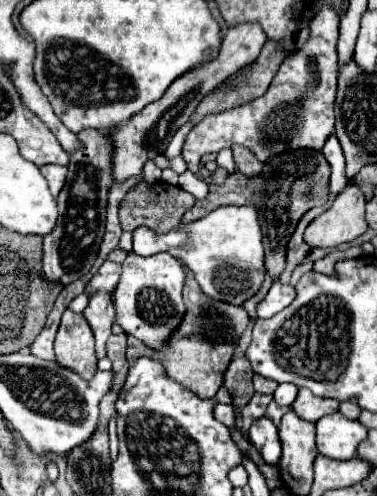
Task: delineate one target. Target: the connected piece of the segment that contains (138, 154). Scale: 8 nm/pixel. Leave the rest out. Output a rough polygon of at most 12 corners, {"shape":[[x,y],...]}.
{"shape":[[259,23],[229,27],[215,59],[111,131],[125,181],[167,149],[199,101],[259,55]]}

